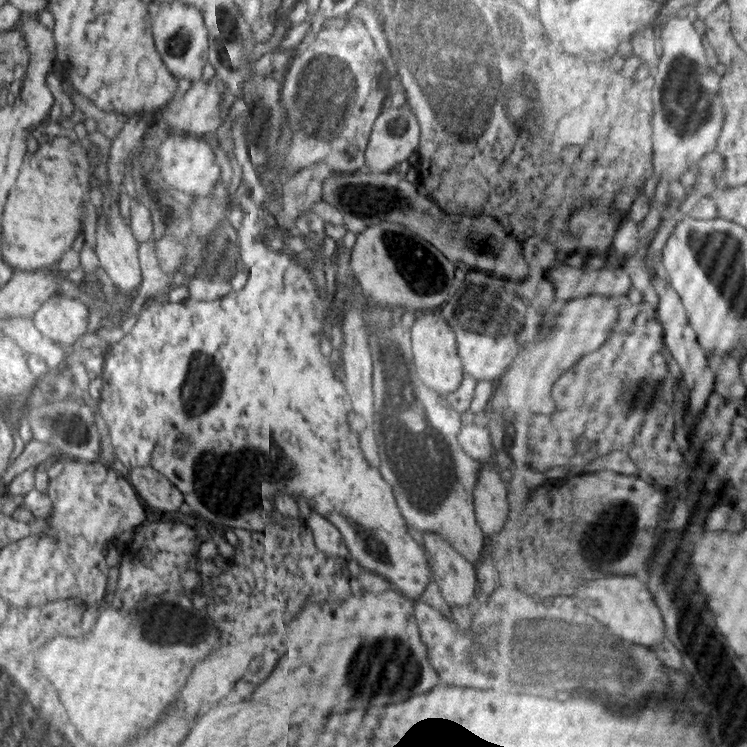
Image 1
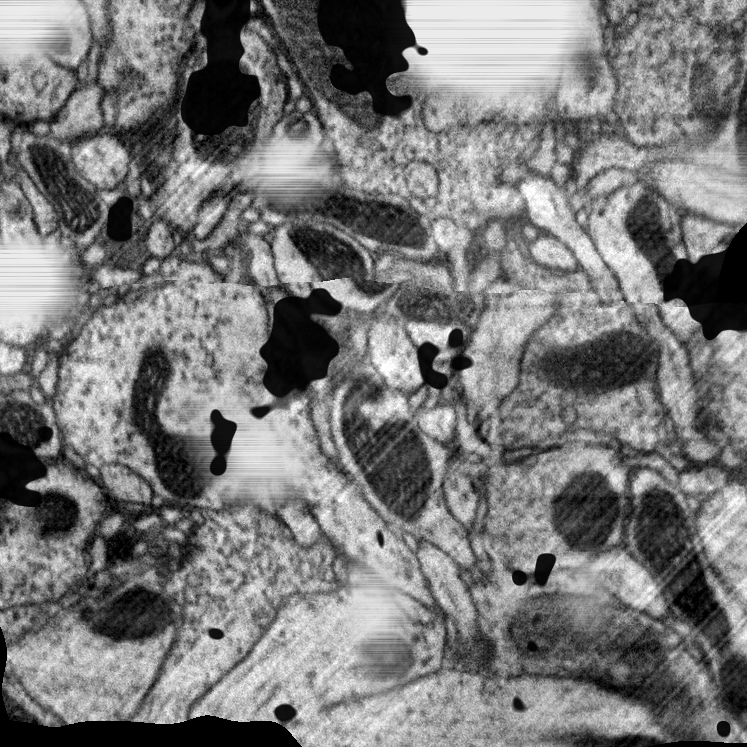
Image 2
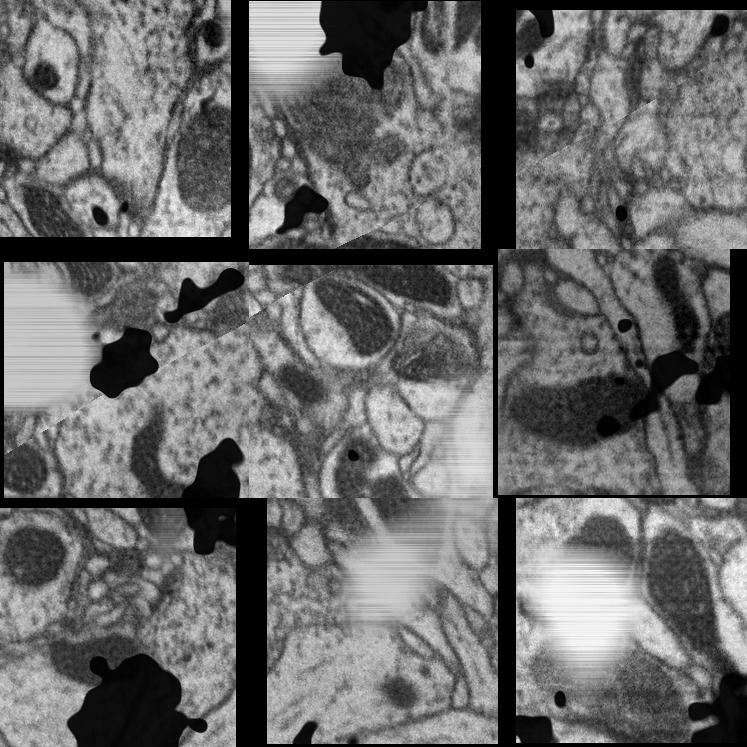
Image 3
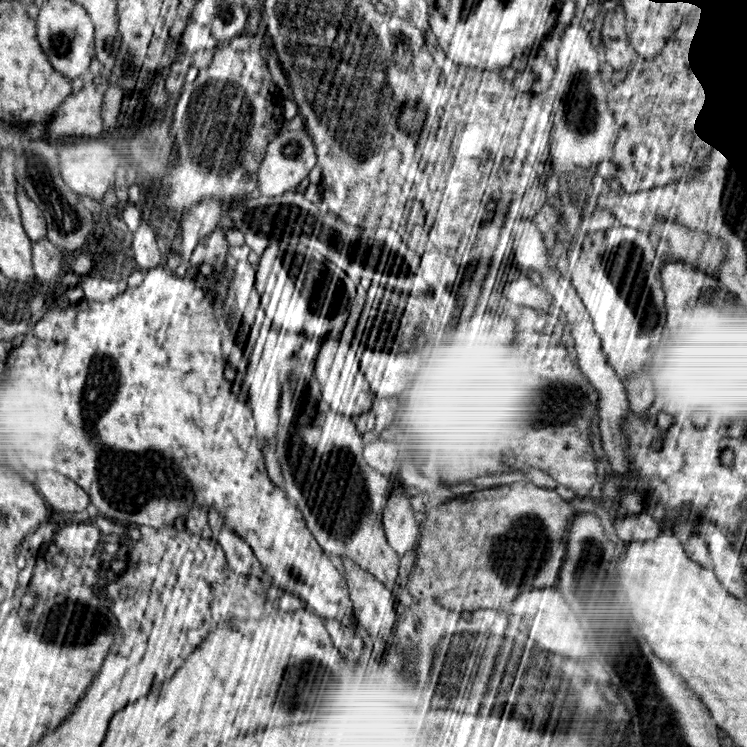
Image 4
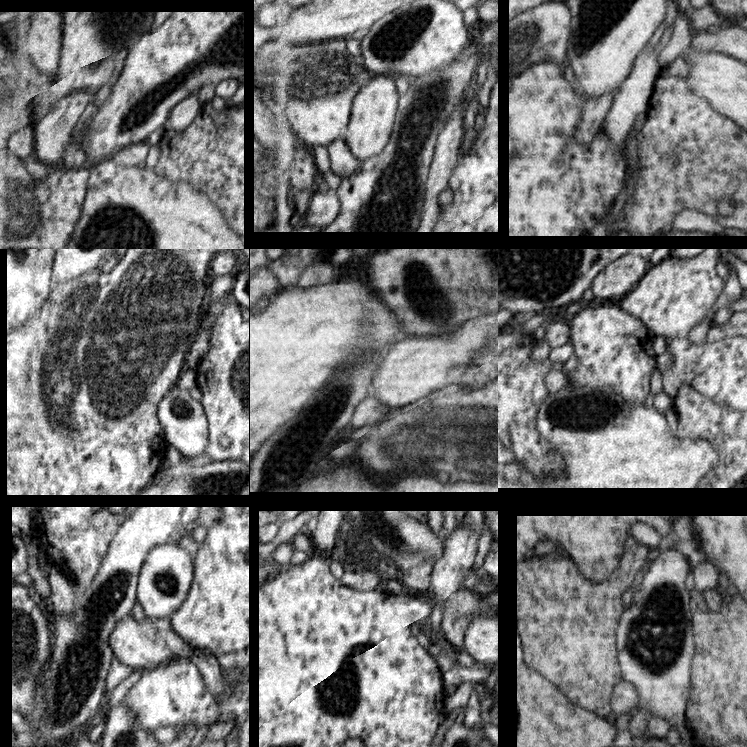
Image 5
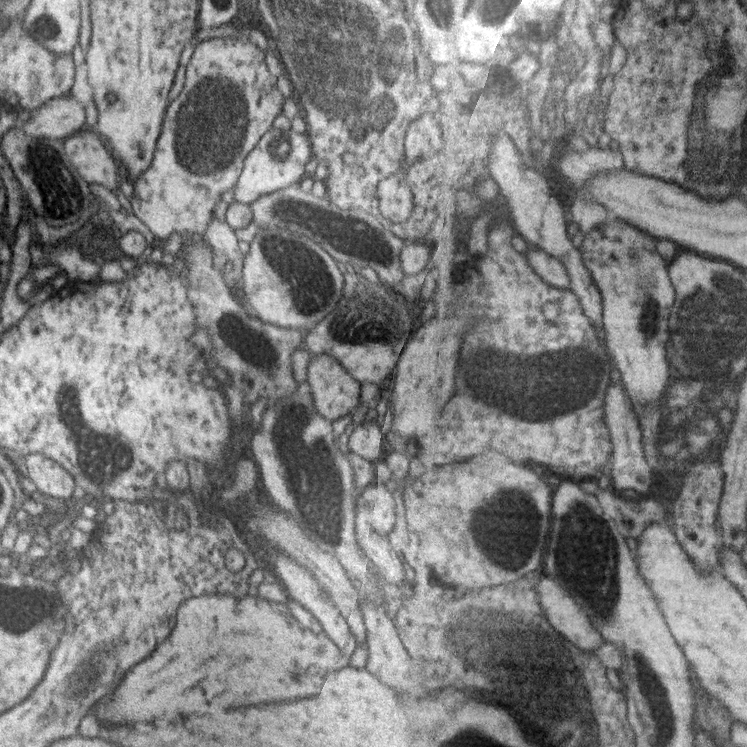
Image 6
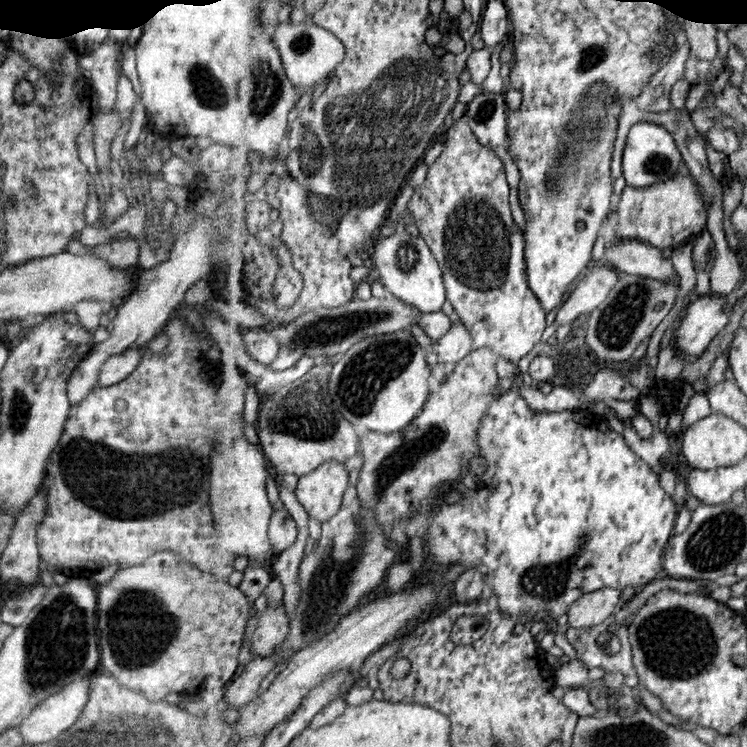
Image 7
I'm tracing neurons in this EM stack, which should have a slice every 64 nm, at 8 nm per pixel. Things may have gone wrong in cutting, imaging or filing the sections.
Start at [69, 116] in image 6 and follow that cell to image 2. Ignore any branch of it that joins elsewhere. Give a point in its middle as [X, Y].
[84, 115]

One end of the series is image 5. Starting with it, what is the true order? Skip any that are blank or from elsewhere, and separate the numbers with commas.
5, 1, 4, 2, 3, 6, 7

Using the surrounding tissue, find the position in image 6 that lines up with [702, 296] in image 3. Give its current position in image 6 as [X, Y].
[667, 277]

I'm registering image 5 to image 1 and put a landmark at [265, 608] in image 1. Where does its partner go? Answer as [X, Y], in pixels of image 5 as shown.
[502, 385]

